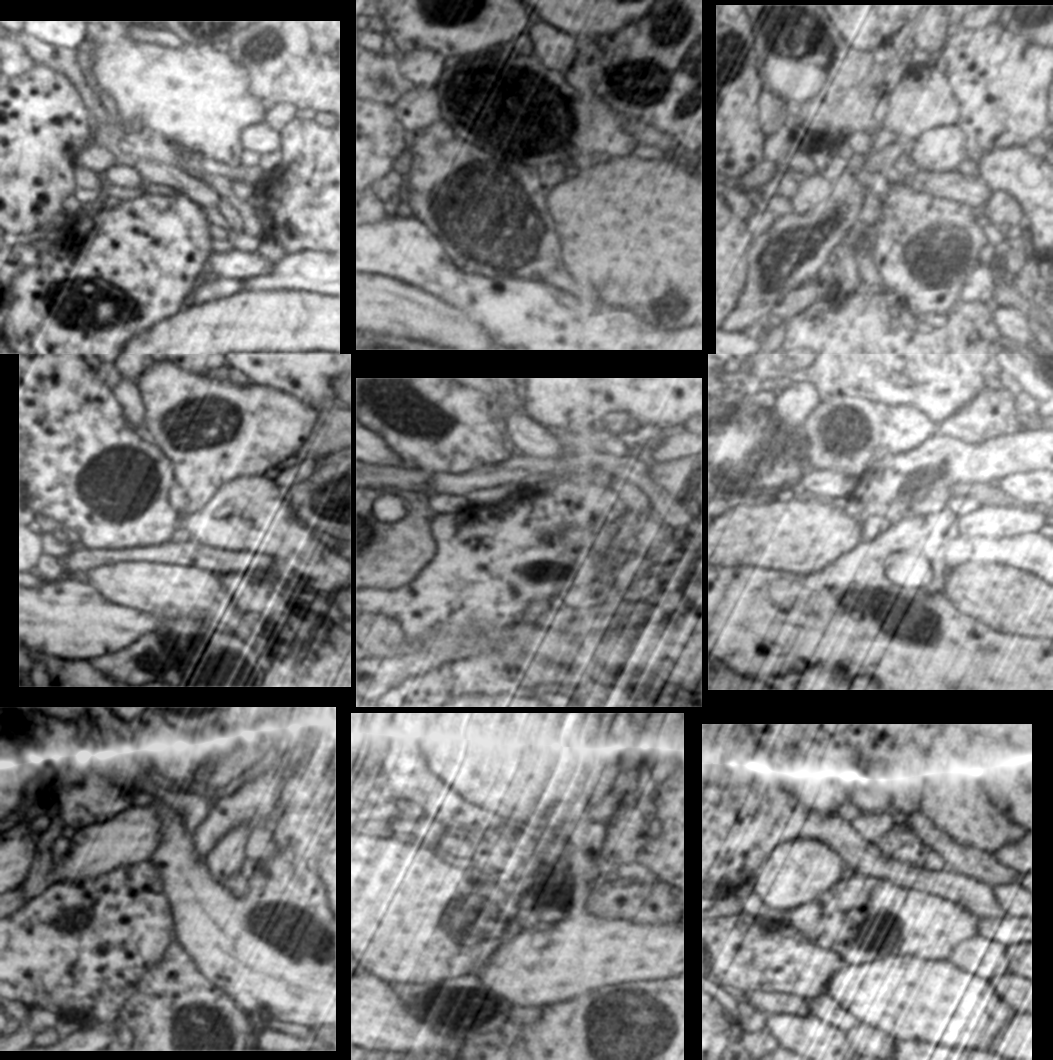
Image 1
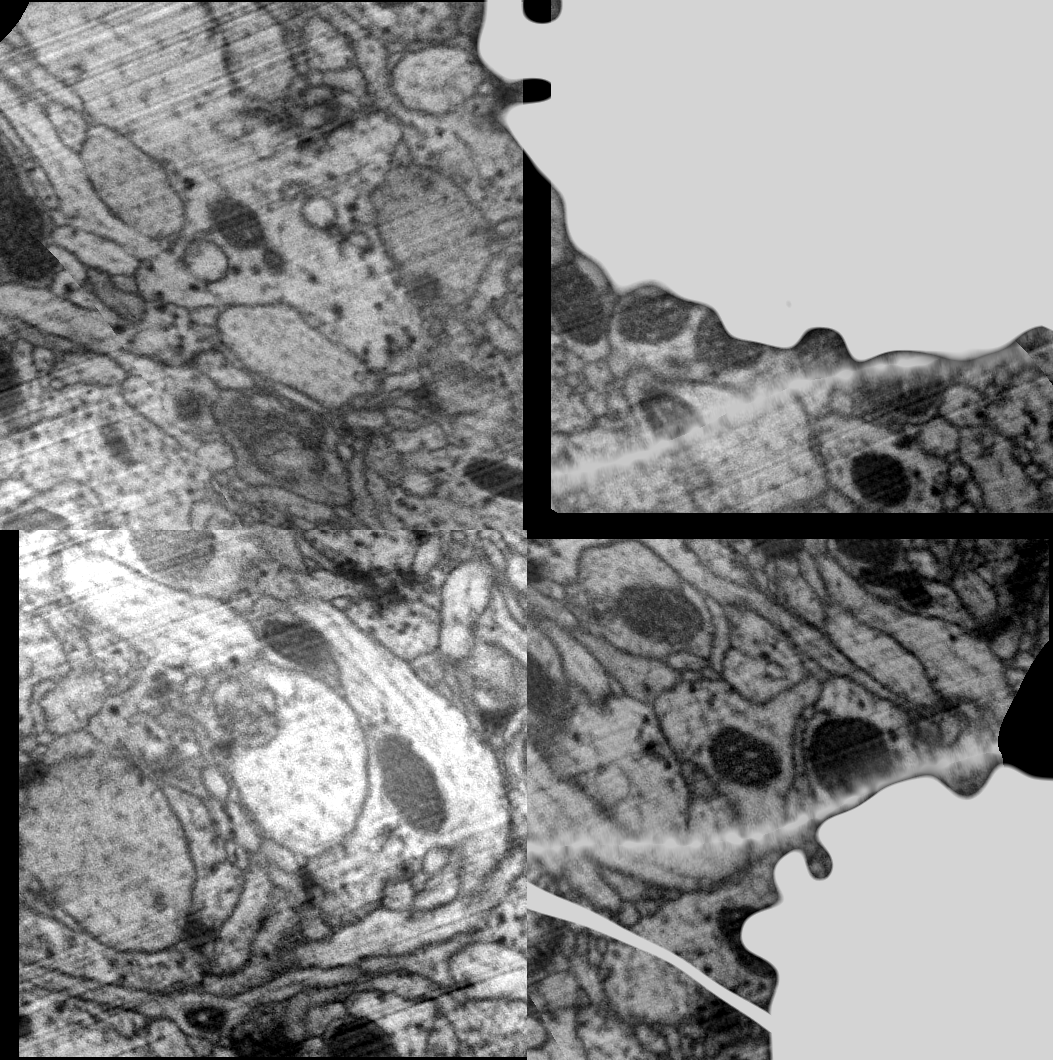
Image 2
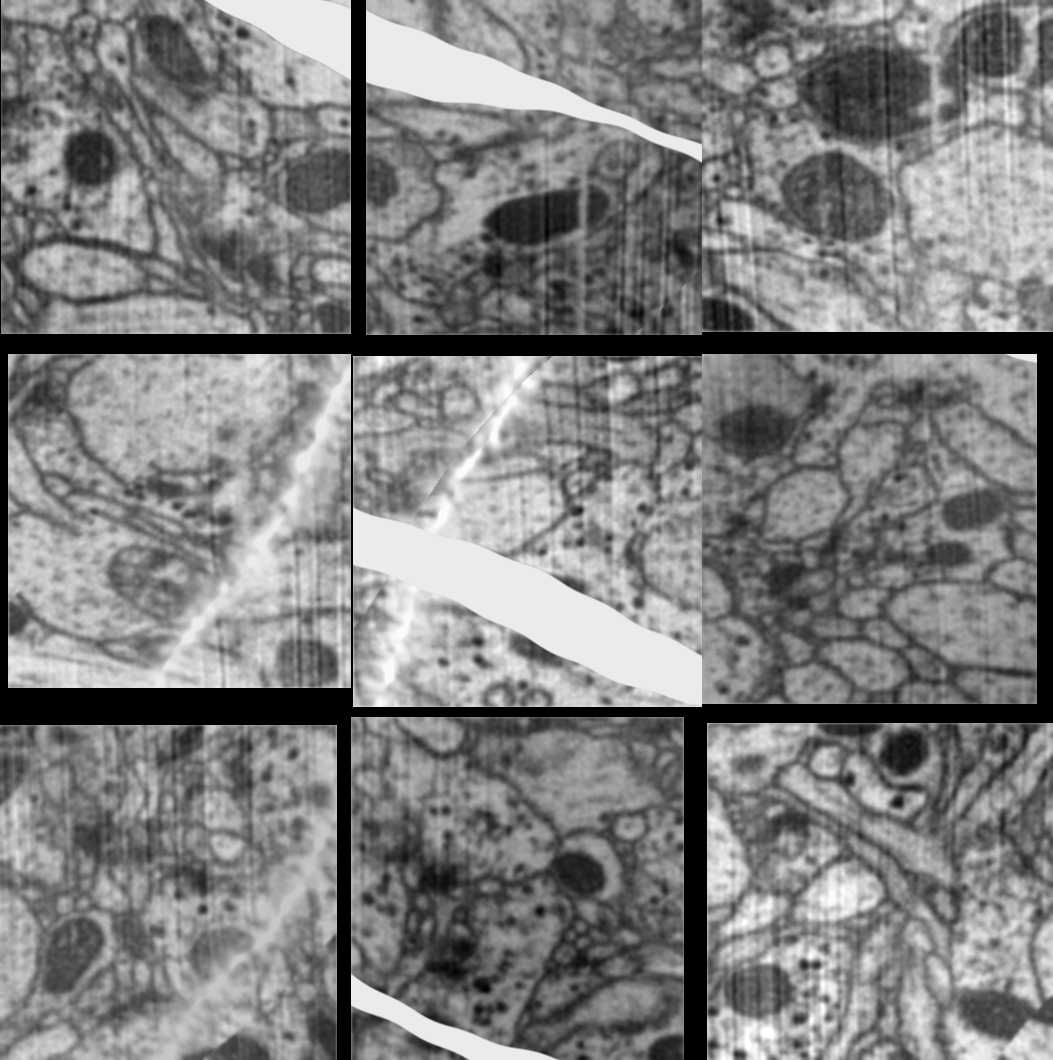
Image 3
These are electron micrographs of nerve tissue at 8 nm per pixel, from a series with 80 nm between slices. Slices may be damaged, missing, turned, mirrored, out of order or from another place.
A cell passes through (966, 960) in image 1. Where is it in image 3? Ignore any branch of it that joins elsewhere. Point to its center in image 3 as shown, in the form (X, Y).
(1021, 576)

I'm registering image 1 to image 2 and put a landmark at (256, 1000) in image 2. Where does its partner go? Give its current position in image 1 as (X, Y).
(338, 676)

